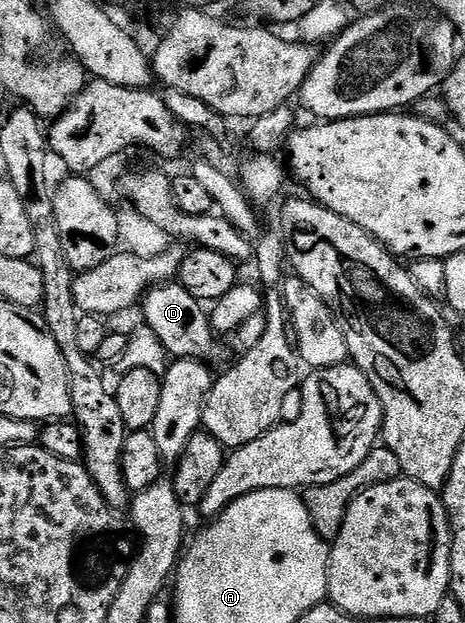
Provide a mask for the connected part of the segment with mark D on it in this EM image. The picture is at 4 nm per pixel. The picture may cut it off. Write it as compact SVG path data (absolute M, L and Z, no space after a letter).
M176 281L162 282L147 290L140 303L143 322L165 347L167 354L177 360L200 360L215 363L224 355L218 345L218 335L210 322L209 312L204 311L203 302L198 301L184 286Z

